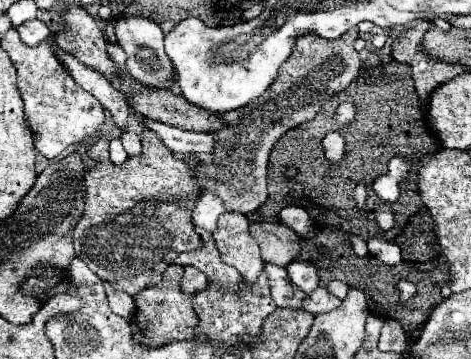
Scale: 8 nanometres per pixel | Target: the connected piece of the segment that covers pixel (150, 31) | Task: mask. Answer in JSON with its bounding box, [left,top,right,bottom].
[115,16,175,84]

